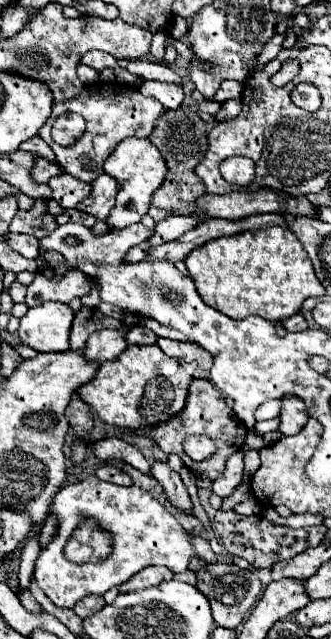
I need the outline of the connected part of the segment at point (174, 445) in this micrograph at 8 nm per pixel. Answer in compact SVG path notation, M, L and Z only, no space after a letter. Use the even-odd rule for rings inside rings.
M194 379L190 389L188 389L188 399L186 399L186 407L170 421L162 423L160 427L156 427L156 431L150 433L150 437L162 447L162 451L166 453L176 453L182 457L182 461L186 463L186 467L190 467L194 473L206 473L212 481L218 479L222 475L222 469L226 467L224 461L228 455L232 455L234 451L242 449L244 445L244 437L246 437L246 427L242 421L236 419L236 415L232 413L232 409L226 405L222 393L218 389L212 387L210 381L206 379ZM188 435L206 435L214 441L216 445L216 453L208 459L208 463L204 465L204 461L192 461L184 449L182 443Z

